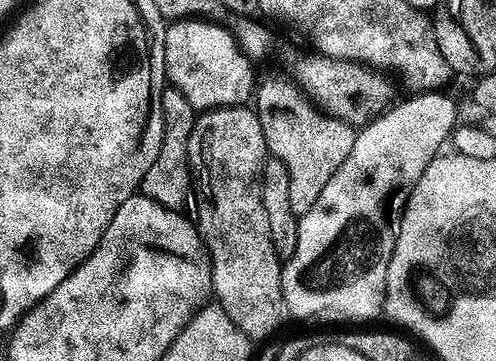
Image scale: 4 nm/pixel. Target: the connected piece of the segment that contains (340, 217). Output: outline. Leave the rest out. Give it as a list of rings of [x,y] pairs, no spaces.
[[[433,90],[412,94],[412,99],[400,98],[373,122],[356,130],[349,157],[345,157],[341,169],[329,177],[325,189],[321,189],[321,197],[317,197],[317,205],[299,216],[297,249],[293,257],[282,264],[281,273],[283,305],[290,314],[292,311],[299,319],[323,315],[326,311],[336,311],[347,319],[375,319],[384,314],[385,277],[389,273],[389,257],[395,248],[396,228],[392,220],[391,223],[387,220],[383,202],[394,191],[402,192],[417,182],[450,140],[459,111],[449,96],[439,94],[443,93]]]

